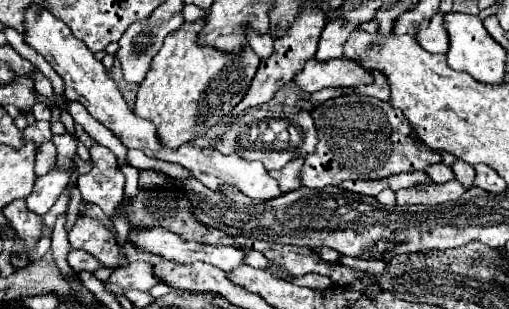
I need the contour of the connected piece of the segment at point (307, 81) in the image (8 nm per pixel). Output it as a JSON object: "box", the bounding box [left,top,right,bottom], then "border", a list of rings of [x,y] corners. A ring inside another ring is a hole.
{"box":[295,58,371,92],"border":[[[315,58],[307,60],[305,68],[295,74],[295,86],[303,92],[317,92],[323,88],[355,88],[371,82],[371,72],[347,58],[333,58],[319,62]]]}

